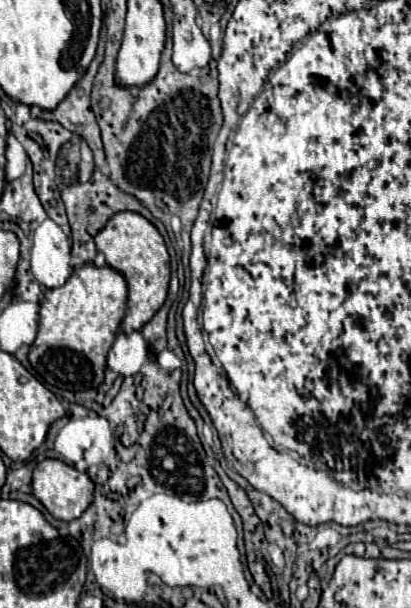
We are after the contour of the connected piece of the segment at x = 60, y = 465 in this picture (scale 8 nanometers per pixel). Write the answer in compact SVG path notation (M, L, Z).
M45 459L33 469L33 495L45 505L45 509L61 521L73 521L81 517L81 513L91 505L93 501L93 481L87 473L77 471L75 467L59 461L59 459Z

